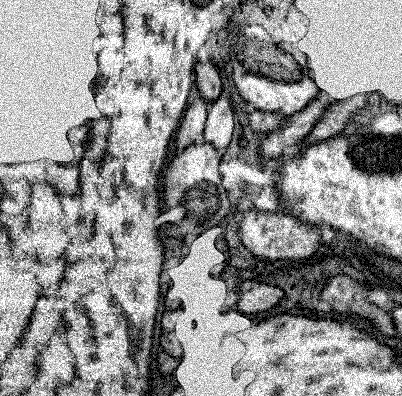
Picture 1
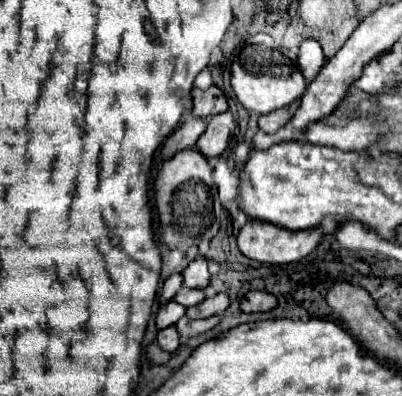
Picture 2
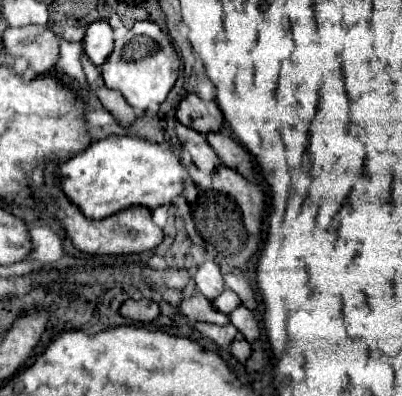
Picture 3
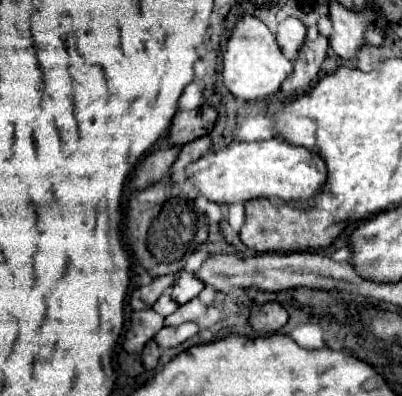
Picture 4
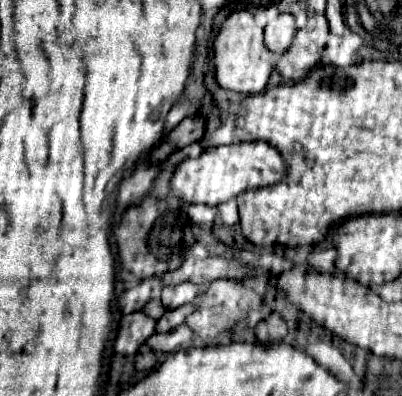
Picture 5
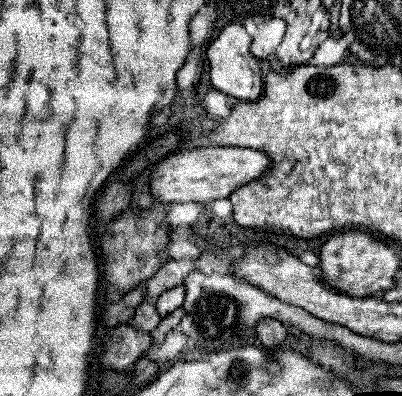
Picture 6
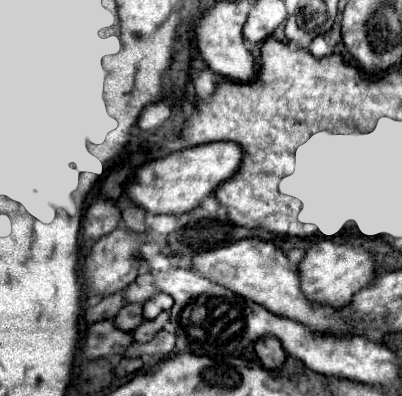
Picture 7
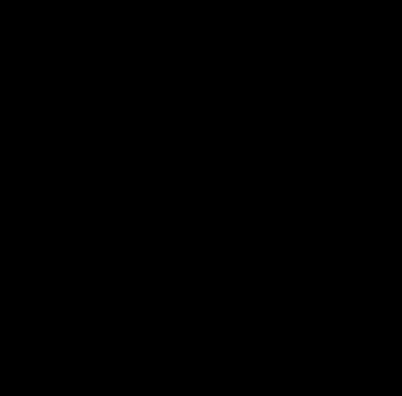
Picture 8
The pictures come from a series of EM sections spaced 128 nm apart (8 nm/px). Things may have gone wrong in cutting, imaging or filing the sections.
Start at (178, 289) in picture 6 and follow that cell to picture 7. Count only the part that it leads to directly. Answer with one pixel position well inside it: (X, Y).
(162, 302)

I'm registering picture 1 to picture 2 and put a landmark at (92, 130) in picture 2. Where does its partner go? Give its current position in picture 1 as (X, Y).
(89, 125)

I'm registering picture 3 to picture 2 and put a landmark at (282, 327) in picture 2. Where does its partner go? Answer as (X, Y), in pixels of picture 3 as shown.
(120, 333)

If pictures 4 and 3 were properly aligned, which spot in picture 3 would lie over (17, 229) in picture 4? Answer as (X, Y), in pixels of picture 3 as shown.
(384, 229)

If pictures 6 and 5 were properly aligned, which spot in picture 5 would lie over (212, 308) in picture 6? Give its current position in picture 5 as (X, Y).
(212, 311)

